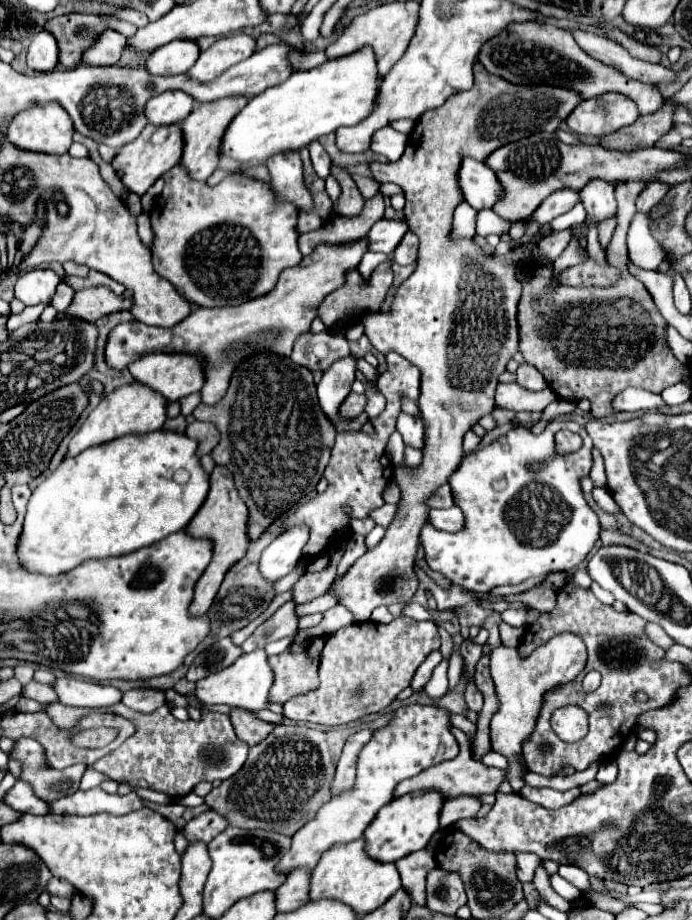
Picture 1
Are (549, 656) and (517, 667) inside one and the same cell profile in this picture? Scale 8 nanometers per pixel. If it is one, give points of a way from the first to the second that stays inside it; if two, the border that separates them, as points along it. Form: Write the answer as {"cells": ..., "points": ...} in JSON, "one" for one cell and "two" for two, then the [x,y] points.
{"cells":"one","points":[[535,669]]}

